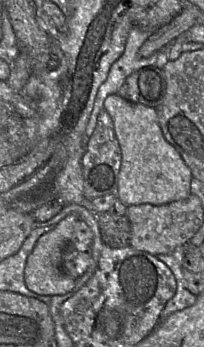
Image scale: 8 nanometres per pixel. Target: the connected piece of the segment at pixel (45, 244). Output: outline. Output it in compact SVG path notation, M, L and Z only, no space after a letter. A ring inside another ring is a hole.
M70 214L62 219L51 232L43 234L27 258L25 266L25 283L29 290L39 295L63 295L70 292L76 279L67 275L62 269L63 253L72 238L74 224L80 220L77 215Z

